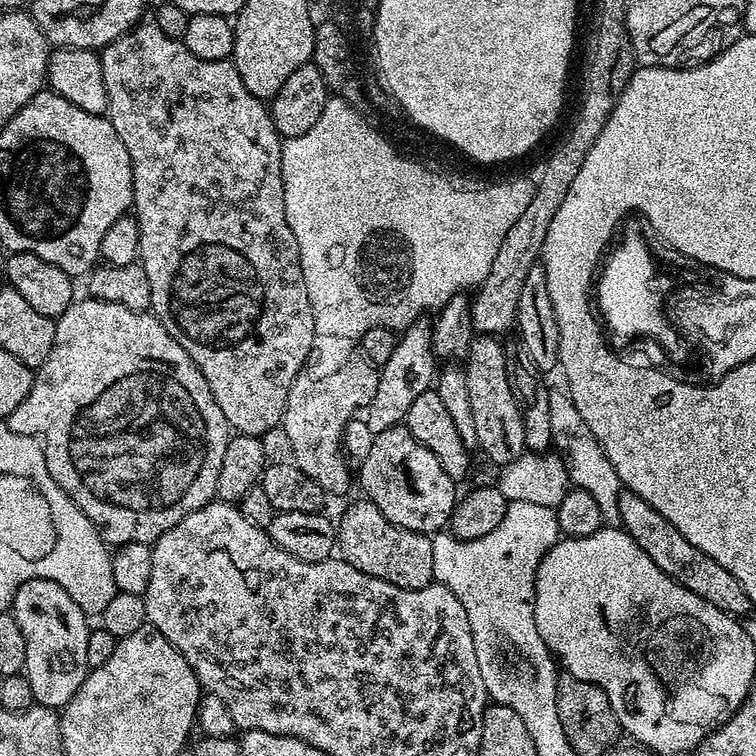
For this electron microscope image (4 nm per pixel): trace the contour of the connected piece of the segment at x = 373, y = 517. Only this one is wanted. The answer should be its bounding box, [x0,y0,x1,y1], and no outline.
[338,499,434,590]

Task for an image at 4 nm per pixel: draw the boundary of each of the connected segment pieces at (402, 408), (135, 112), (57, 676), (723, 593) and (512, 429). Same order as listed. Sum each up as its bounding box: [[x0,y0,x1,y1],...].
[[368,319,438,436],[98,22,318,437],[10,576,90,709],[617,490,754,618],[463,335,526,466]]

